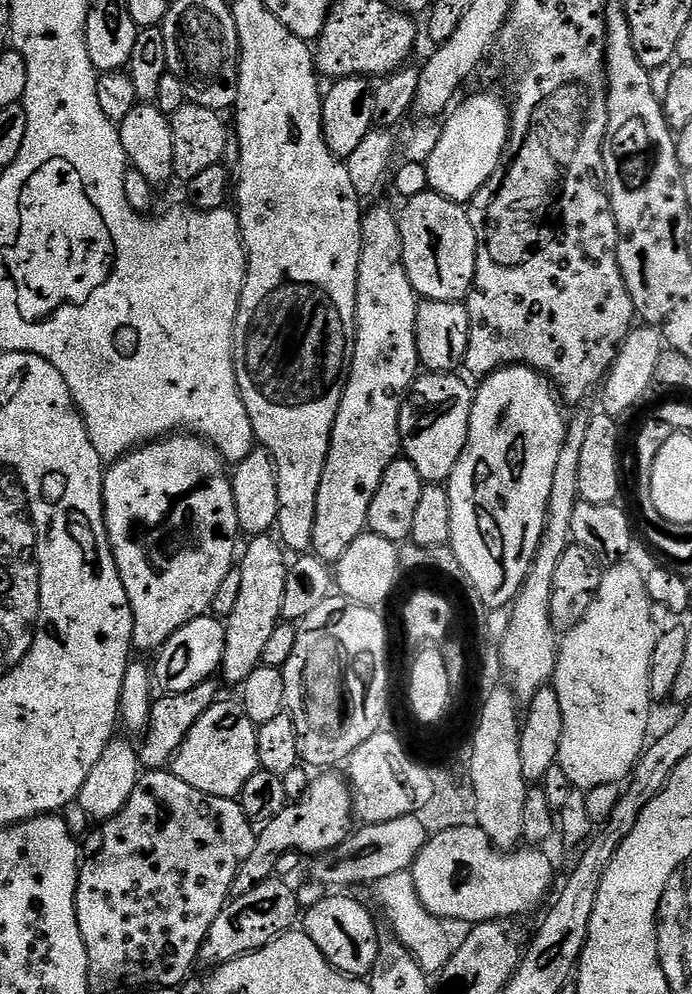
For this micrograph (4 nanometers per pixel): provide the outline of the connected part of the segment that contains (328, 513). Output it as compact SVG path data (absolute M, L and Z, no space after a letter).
M384 204L374 205L369 212L367 209L360 221L360 239L360 261L356 271L356 327L350 340L350 363L336 404L336 421L332 427L332 441L322 482L318 486L314 514L311 551L325 562L340 560L350 542L366 531L370 502L378 490L382 474L386 474L386 466L401 455L400 409L422 368L416 345L418 297L400 256L402 246L397 213L391 212Z

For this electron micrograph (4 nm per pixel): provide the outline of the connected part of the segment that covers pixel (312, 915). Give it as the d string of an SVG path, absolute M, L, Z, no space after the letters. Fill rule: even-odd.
M328 894L322 902L303 913L302 930L339 972L357 978L367 977L371 973L378 958L381 933L376 932L371 914L358 901L348 896Z

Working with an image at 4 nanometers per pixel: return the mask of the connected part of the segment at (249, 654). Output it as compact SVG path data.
M268 534L251 537L247 541L248 549L243 549L238 560L241 574L238 600L233 612L226 618L226 650L220 664L220 672L225 685L243 685L246 678L258 667L261 667L262 649L267 639L282 620L282 598L286 588L289 565L284 564L285 549L279 539Z

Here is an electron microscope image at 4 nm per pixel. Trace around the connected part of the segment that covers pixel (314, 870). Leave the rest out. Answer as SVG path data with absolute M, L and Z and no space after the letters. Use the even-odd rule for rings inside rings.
M412 813L390 822L367 824L353 831L336 849L317 853L311 860L309 877L327 886L348 886L376 881L411 869L413 862L428 840L429 829Z

